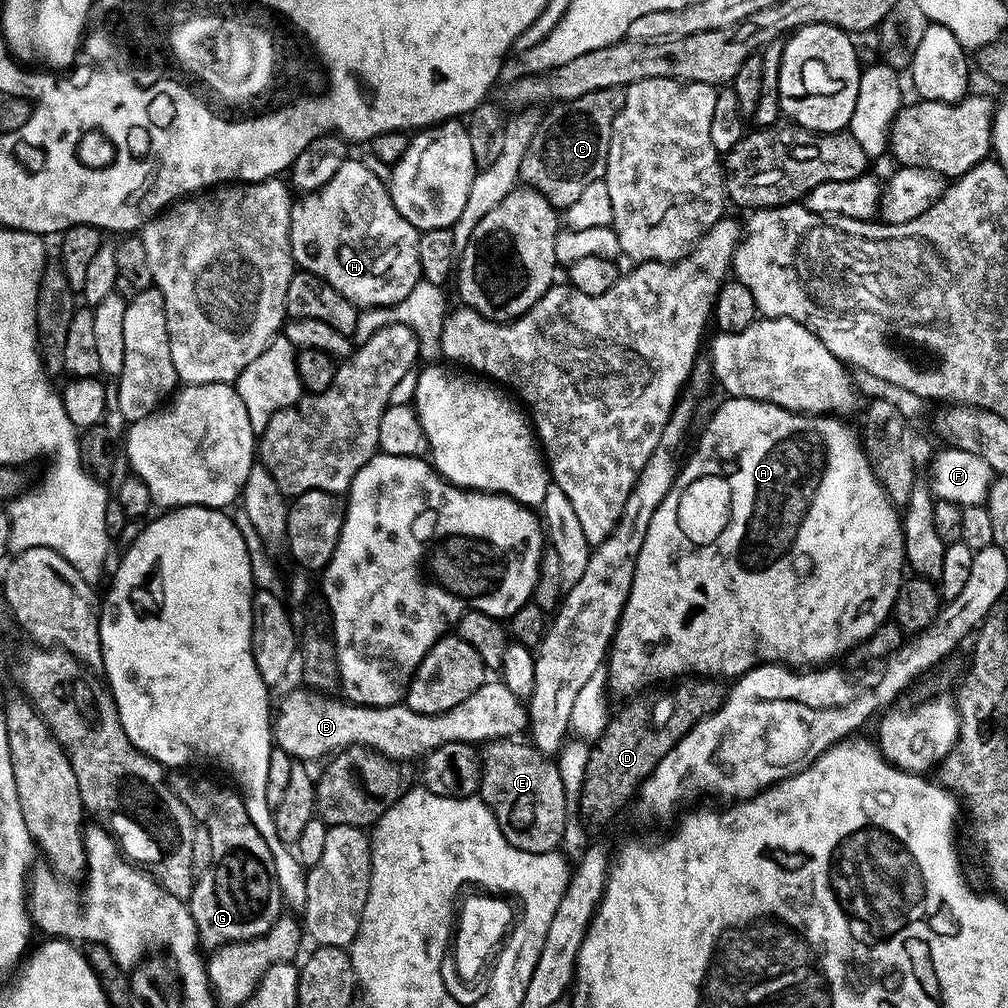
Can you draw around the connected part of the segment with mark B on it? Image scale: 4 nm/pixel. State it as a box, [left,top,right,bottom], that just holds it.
[272,682,529,762]

